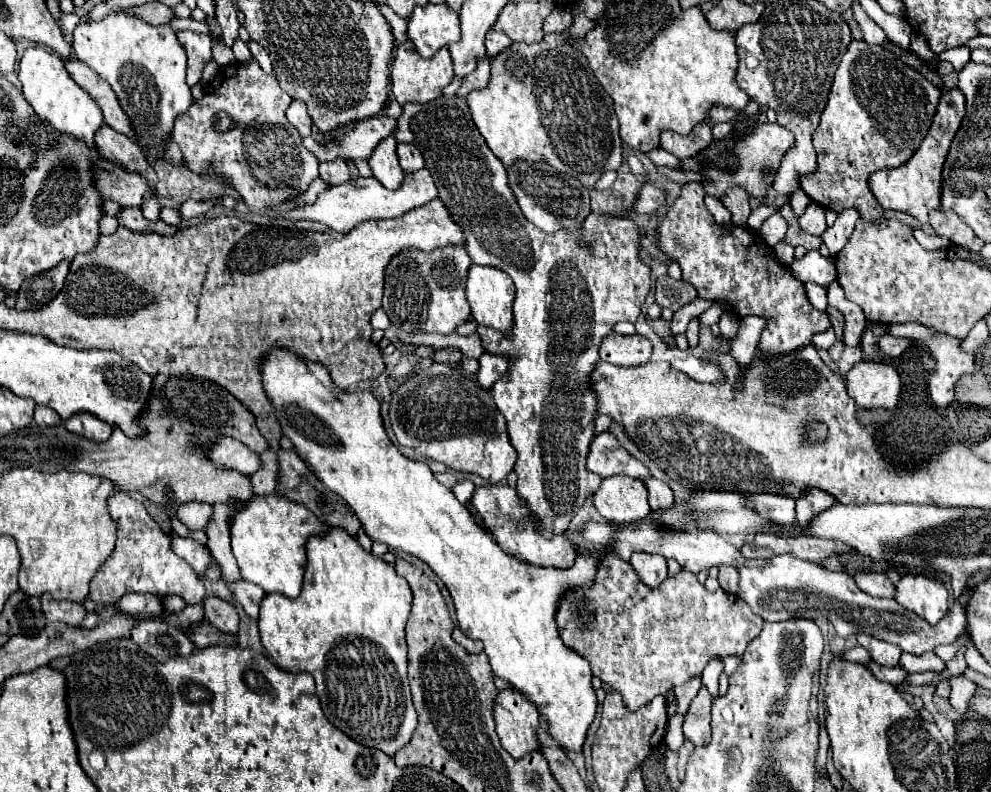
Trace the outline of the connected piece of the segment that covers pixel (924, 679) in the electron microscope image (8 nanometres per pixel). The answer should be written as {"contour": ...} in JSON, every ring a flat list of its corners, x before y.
{"contour":[[926,671,926,673,912,673,906,683,908,683,908,685,928,685,928,683,932,683,936,677,940,677,940,673,930,673,930,671]]}

